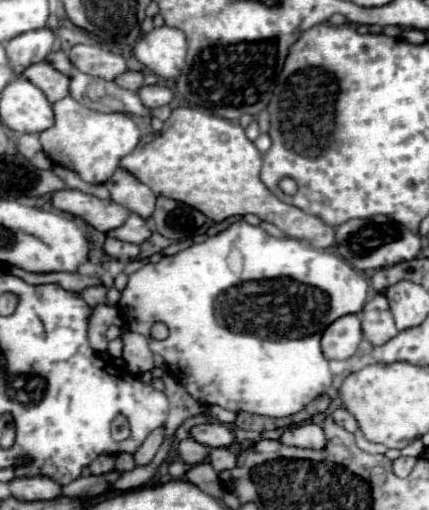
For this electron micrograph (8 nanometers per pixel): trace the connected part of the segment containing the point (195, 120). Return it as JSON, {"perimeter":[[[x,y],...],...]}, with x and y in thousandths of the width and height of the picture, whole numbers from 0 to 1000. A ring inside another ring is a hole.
{"perimeter":[[[410,212],[382,239],[373,263],[345,263],[326,275],[308,302],[284,310],[284,325],[326,357],[350,365],[368,384],[387,384],[476,416],[490,431],[517,435],[536,424],[597,420],[606,431],[643,439],[671,455],[681,412],[681,467],[713,471],[732,486],[779,486],[783,447],[732,420],[639,392],[639,380],[611,361],[611,298],[573,271],[555,239],[508,231],[471,212]],[[643,404],[643,420],[639,420]]]}

